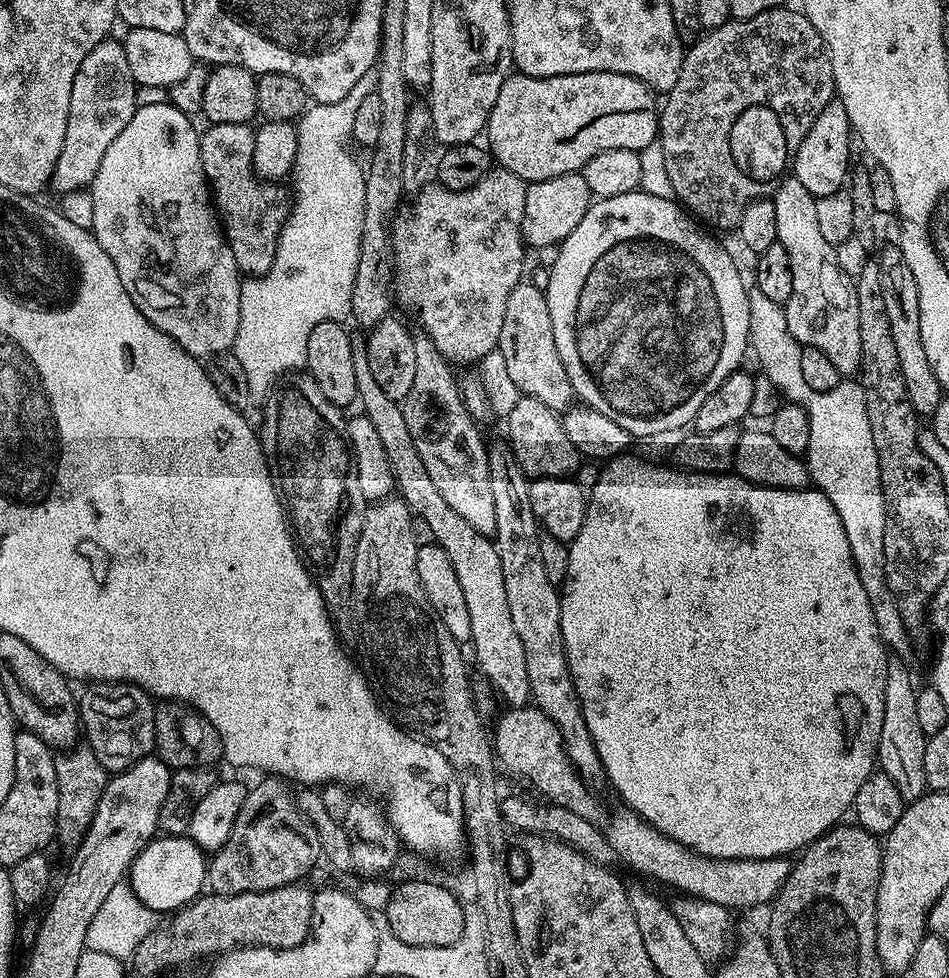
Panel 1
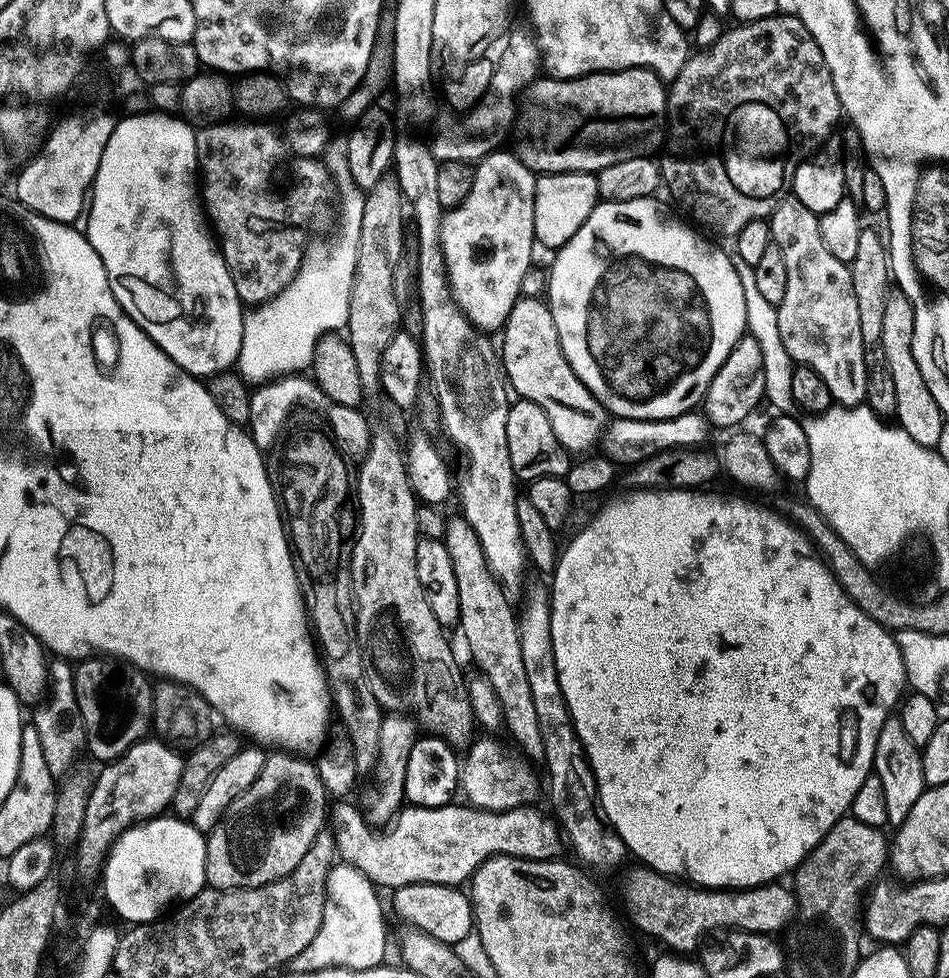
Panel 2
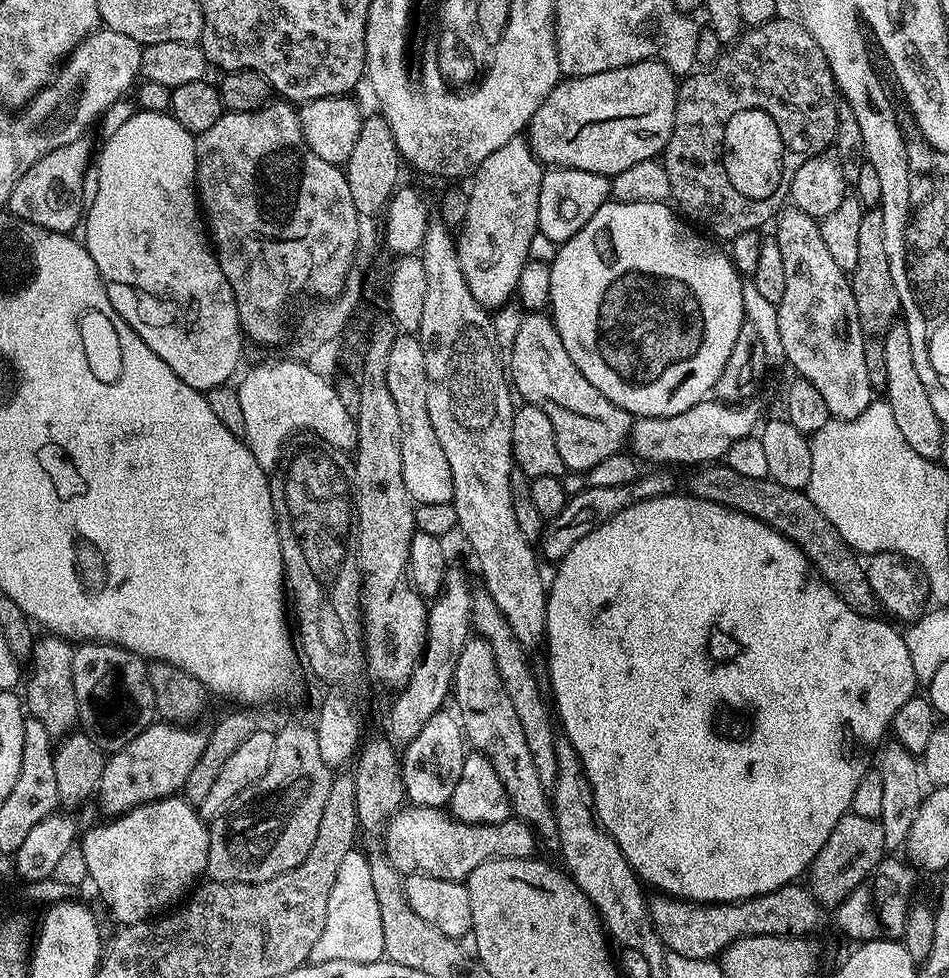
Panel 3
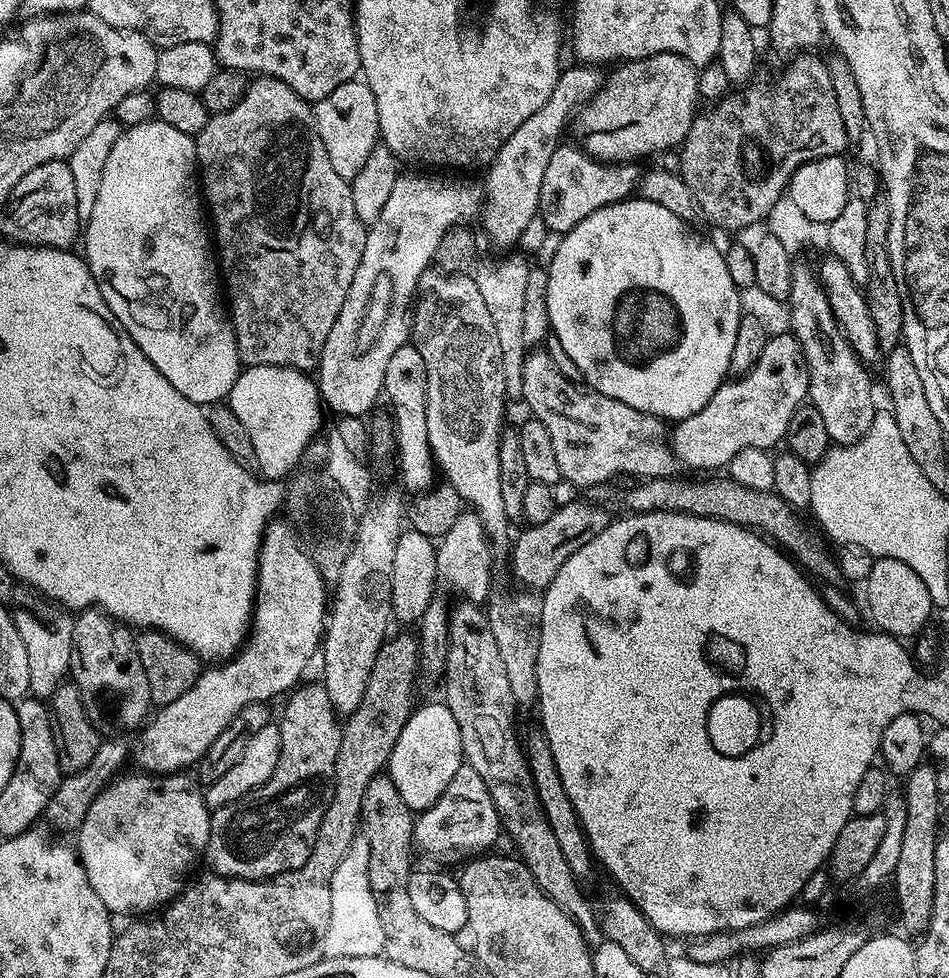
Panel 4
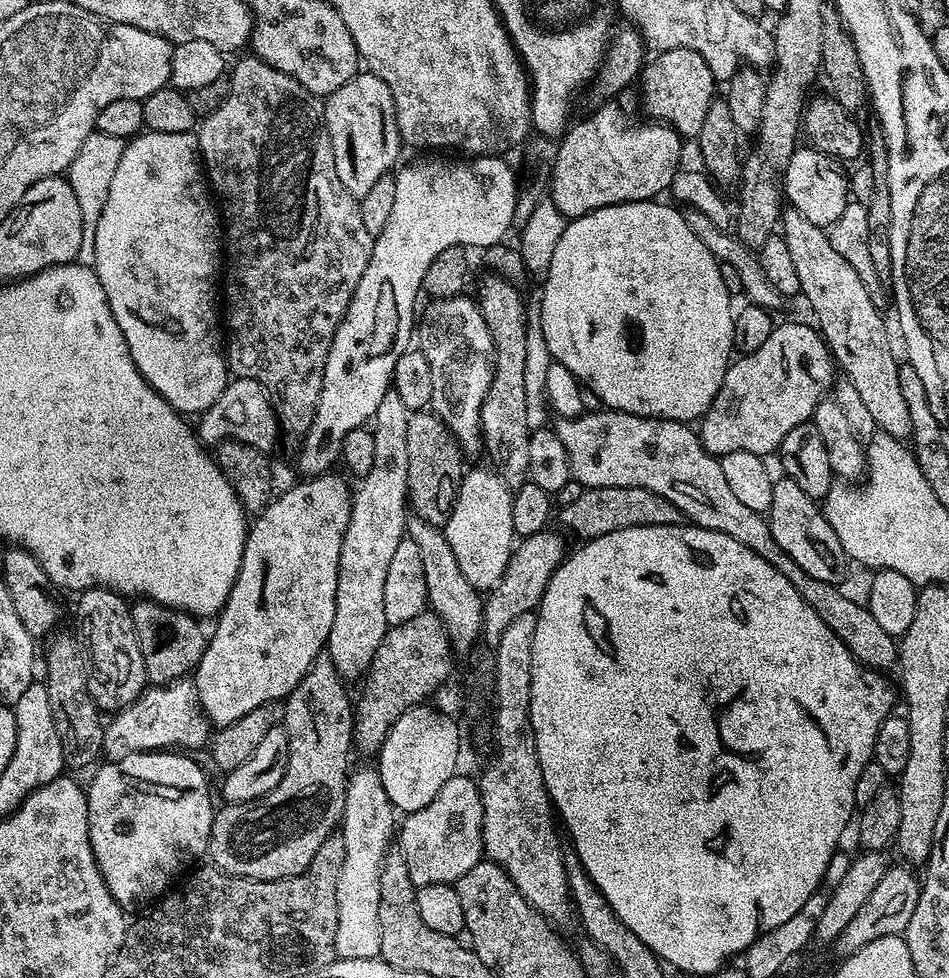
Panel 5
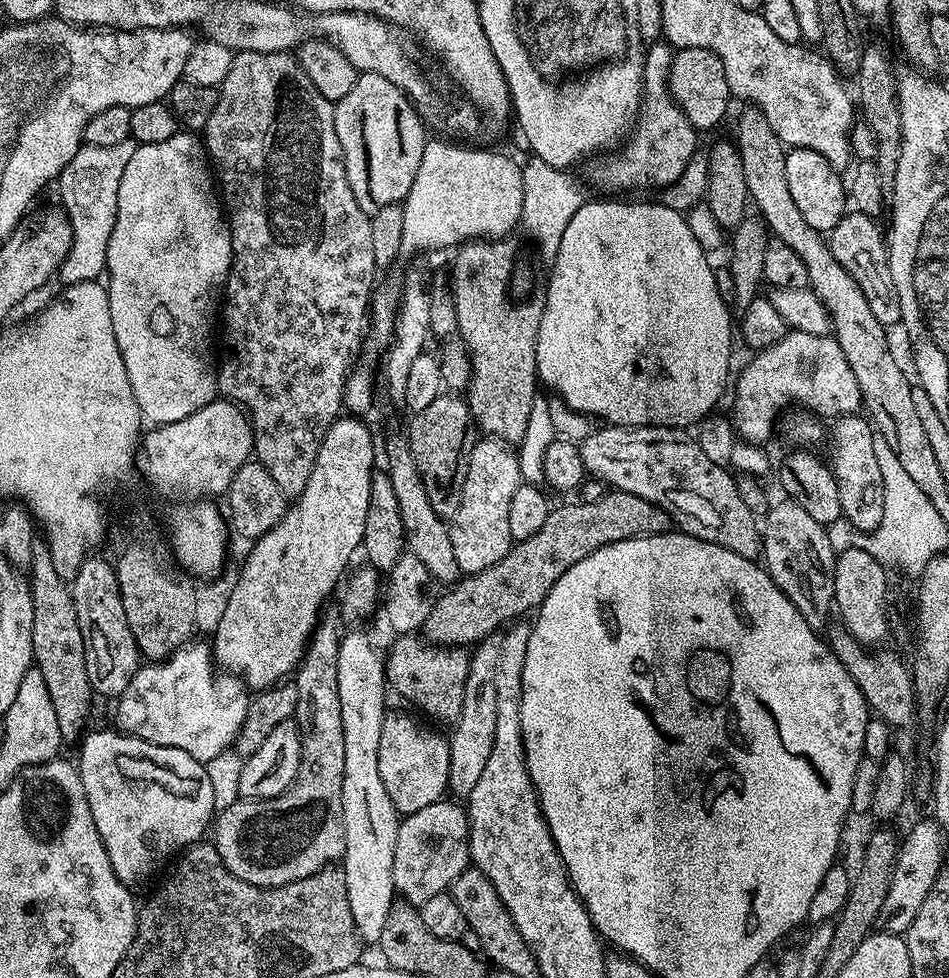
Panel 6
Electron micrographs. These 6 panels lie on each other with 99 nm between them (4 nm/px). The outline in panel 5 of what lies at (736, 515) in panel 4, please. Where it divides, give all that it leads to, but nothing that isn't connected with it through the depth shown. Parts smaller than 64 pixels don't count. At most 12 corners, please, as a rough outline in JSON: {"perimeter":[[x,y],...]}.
{"perimeter":[[586,488],[558,520],[581,541],[674,526],[674,502],[641,488]]}

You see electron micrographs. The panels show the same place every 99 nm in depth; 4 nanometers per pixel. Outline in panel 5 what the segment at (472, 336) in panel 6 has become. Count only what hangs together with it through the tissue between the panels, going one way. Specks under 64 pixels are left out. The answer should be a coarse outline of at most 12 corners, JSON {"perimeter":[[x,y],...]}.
{"perimeter":[[488,274],[479,308],[493,339],[480,436],[513,490],[529,483],[526,300]]}

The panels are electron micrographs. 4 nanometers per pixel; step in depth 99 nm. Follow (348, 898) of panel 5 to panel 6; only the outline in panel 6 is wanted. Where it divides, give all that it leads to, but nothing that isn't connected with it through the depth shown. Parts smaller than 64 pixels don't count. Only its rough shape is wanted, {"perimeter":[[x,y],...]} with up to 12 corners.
{"perimeter":[[338,646],[346,898],[375,945],[397,899],[398,815],[378,742],[385,657]]}

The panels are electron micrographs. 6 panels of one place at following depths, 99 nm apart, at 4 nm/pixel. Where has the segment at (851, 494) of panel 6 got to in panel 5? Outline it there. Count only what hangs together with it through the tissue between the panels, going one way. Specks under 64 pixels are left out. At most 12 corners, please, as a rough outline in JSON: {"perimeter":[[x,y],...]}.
{"perimeter":[[833,383],[814,423],[833,473],[859,481],[878,429],[858,390]]}

